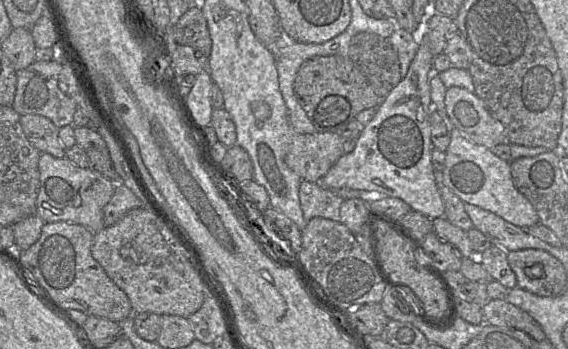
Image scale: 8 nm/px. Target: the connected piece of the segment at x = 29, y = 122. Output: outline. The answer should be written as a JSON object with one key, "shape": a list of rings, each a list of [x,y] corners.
{"shape":[[[26,114],[20,116],[23,132],[32,146],[41,153],[64,158],[66,150],[59,139],[59,128],[44,116]]]}

